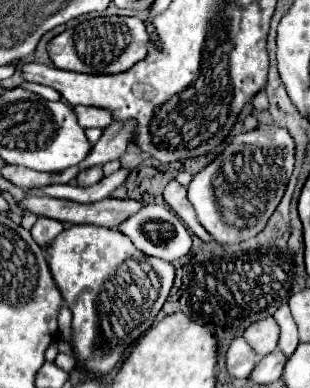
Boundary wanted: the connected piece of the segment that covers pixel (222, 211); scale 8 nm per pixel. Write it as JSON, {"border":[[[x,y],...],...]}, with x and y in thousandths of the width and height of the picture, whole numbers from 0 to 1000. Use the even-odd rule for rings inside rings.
{"border":[[[832,325],[806,340],[781,340],[755,351],[716,397],[703,397],[671,428],[658,428],[639,448],[626,448],[619,469],[606,474],[606,515],[619,521],[645,577],[684,603],[684,613],[710,629],[755,629],[761,619],[794,619],[826,608],[903,526],[923,474],[935,464],[948,433],[948,356],[929,335],[903,325]]]}

